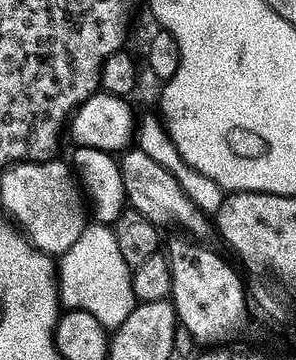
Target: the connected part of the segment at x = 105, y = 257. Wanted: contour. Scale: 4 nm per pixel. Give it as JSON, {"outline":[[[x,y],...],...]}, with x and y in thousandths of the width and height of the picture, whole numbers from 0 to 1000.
{"outline":[[[304,619],[243,694],[203,714],[193,764],[209,853],[230,864],[280,861],[321,878],[341,908],[368,922],[416,906],[470,847],[449,747],[412,714],[385,636],[365,625]]]}

